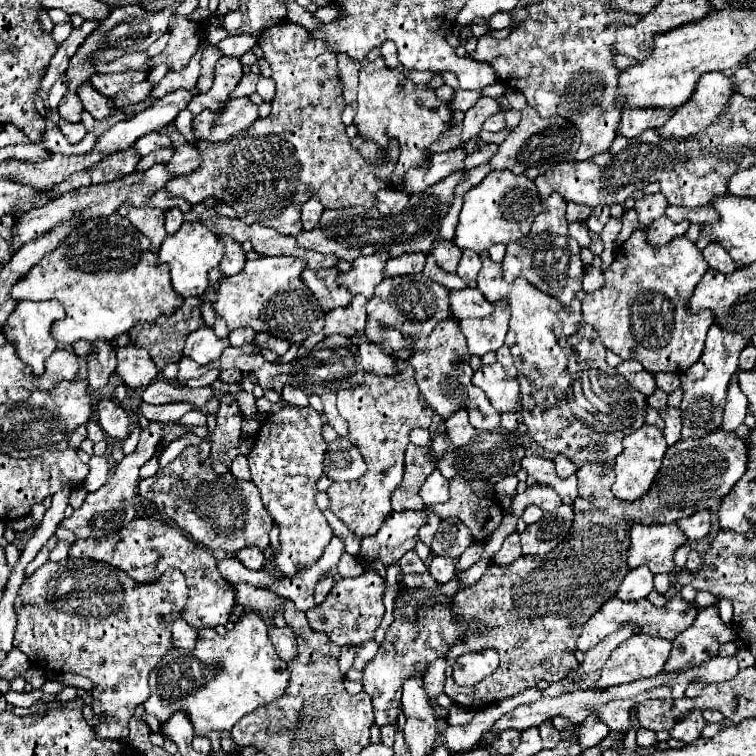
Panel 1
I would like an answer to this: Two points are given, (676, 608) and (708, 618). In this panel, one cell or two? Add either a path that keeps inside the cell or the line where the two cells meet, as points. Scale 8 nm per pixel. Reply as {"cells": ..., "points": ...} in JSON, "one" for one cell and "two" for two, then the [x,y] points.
{"cells":"two","points":[[672,642],[679,636],[679,633],[694,625],[695,619],[700,613],[700,608]]}

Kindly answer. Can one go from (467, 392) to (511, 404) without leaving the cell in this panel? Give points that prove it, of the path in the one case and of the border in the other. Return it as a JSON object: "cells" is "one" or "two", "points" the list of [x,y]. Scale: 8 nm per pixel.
{"cells":"two","points":[[474,372],[472,378],[473,385],[479,386],[481,389],[483,389],[483,391],[487,394],[488,400],[491,402],[491,405],[501,414]]}

